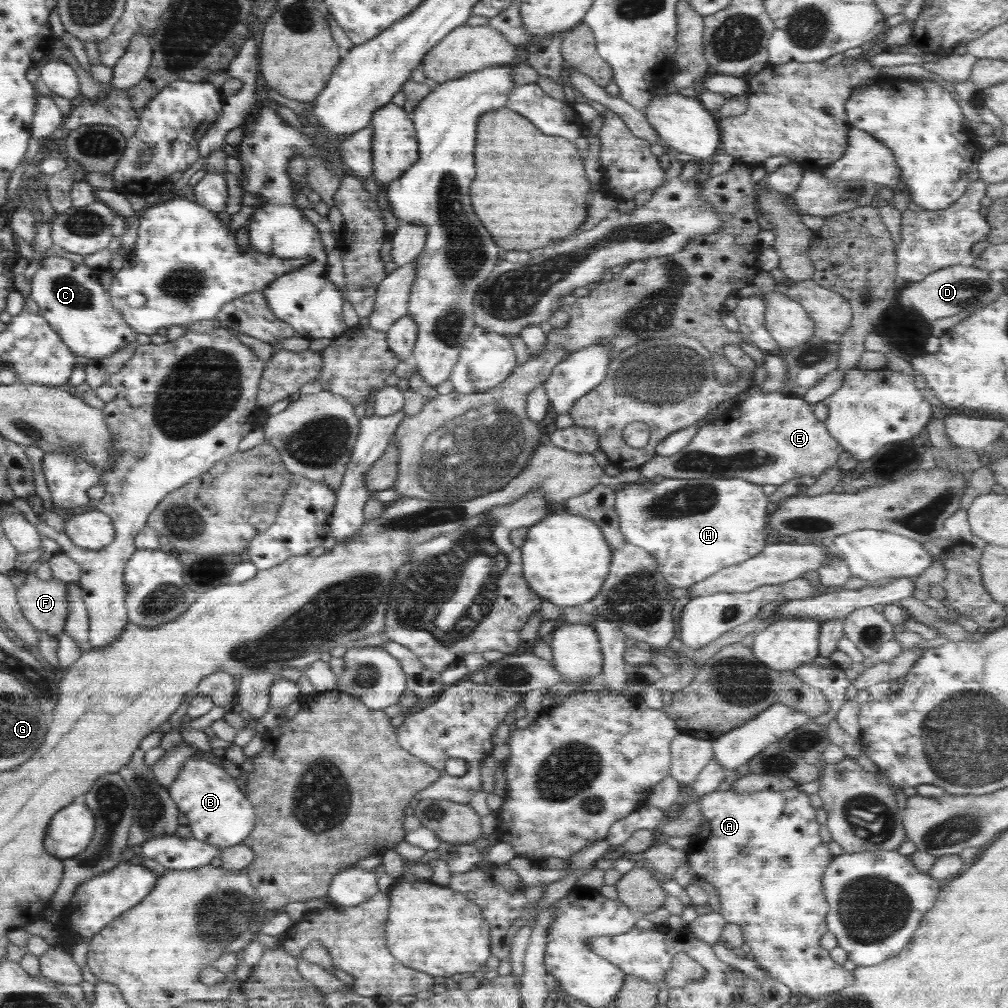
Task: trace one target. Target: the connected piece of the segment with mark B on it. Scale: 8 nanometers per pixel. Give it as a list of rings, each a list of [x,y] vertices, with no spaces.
[[[192,756],[183,764],[167,791],[179,812],[188,818],[194,838],[224,848],[240,844],[250,836],[252,828],[255,828],[254,820],[257,820],[255,808],[246,800],[238,800],[236,781],[222,766],[208,758]]]

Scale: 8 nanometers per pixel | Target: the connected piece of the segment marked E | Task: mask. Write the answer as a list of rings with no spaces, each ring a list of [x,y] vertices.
[[[751,387],[748,390],[748,396],[737,406],[729,410],[723,418],[717,419],[716,421],[711,421],[709,424],[704,425],[698,429],[698,432],[693,436],[688,446],[685,446],[680,452],[673,454],[672,456],[658,456],[656,454],[640,468],[641,476],[646,478],[654,478],[654,476],[663,476],[665,478],[678,478],[678,479],[693,479],[693,478],[741,478],[748,482],[756,483],[757,485],[774,484],[780,486],[793,478],[798,476],[810,476],[819,477],[825,470],[830,469],[835,466],[836,461],[840,458],[843,453],[843,447],[825,428],[824,421],[819,421],[816,419],[813,413],[813,404],[804,401],[803,397],[792,396],[790,394],[786,395],[781,391],[776,392],[764,392],[759,388]]]

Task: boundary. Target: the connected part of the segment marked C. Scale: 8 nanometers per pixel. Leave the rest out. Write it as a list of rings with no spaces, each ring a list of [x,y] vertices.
[[[57,255],[45,256],[41,261],[42,265],[30,280],[31,299],[38,303],[47,321],[80,359],[87,362],[94,361],[95,358],[104,358],[104,356],[110,356],[112,352],[120,350],[124,344],[135,342],[138,331],[128,326],[122,314],[111,305],[111,296],[108,296],[108,292],[106,290],[102,292],[102,284],[98,278],[99,268],[77,264]]]

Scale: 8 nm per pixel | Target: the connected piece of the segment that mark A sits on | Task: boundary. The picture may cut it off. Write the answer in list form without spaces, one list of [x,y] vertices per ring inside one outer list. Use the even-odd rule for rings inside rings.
[[[797,787],[790,790],[762,790],[760,792],[736,792],[735,790],[709,792],[701,797],[692,797],[690,801],[696,801],[699,809],[702,811],[704,821],[699,826],[699,831],[692,835],[687,850],[687,861],[690,863],[692,870],[699,878],[704,878],[706,882],[710,882],[718,892],[721,909],[719,911],[724,918],[730,922],[740,926],[743,932],[743,939],[750,946],[751,953],[755,955],[754,960],[761,964],[767,971],[769,976],[775,978],[790,988],[795,995],[809,996],[813,1000],[825,998],[828,994],[837,993],[843,988],[850,986],[855,976],[851,971],[837,962],[834,962],[829,955],[829,951],[820,946],[819,940],[822,934],[828,932],[826,926],[826,917],[829,911],[829,904],[825,899],[825,889],[823,888],[822,877],[824,871],[832,864],[834,860],[833,854],[829,851],[828,845],[822,841],[820,837],[820,823],[816,819],[816,808],[811,805],[809,795],[800,792]]]

